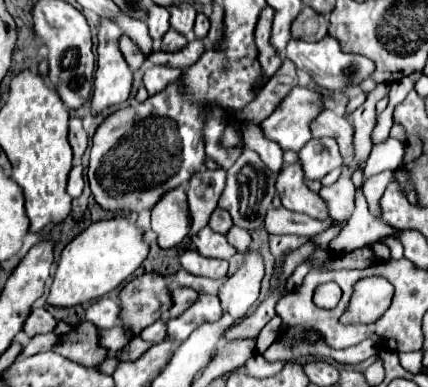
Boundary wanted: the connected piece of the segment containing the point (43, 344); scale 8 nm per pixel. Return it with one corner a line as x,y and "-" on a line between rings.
39,334
35,338
31,338
31,342
23,348
23,356
35,356
39,352
47,352
47,350
53,350
55,342
59,342
61,336
57,334

